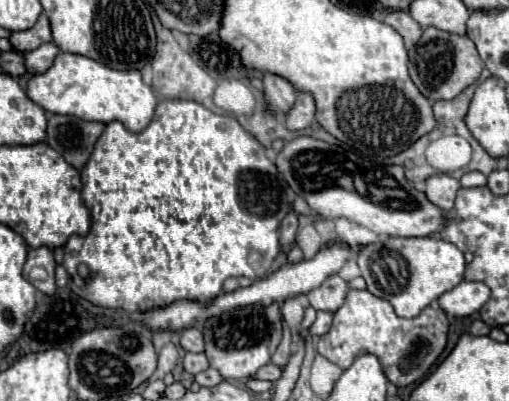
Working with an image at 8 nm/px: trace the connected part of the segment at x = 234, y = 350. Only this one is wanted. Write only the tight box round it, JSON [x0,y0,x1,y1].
[203,303,283,381]

